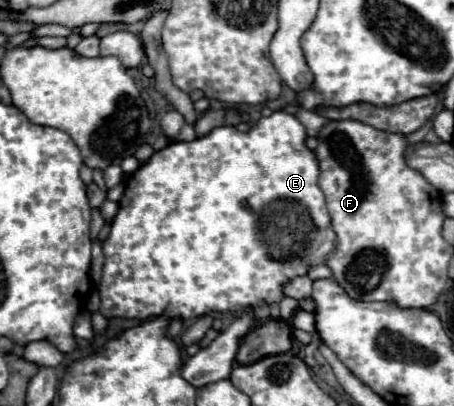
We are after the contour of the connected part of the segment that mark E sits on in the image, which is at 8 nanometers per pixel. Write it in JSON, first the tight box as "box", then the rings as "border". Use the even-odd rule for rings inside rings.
{"box":[99,110,335,320],"border":[[[277,110],[277,112],[273,112],[271,116],[259,118],[259,122],[257,122],[249,132],[239,132],[235,126],[219,126],[219,128],[215,128],[213,132],[209,132],[207,136],[203,136],[203,138],[195,138],[193,142],[171,142],[167,148],[155,152],[147,164],[141,164],[139,170],[133,172],[131,178],[127,180],[125,194],[123,194],[123,198],[121,198],[121,202],[119,202],[119,212],[117,212],[117,216],[115,216],[113,222],[111,222],[109,238],[103,242],[105,264],[103,264],[101,284],[99,284],[99,296],[101,296],[101,308],[99,308],[99,312],[101,312],[105,318],[137,318],[137,320],[147,320],[147,318],[153,318],[153,316],[159,316],[159,314],[167,314],[167,316],[171,316],[171,318],[181,316],[181,318],[185,318],[185,320],[193,320],[193,318],[199,318],[199,316],[211,314],[211,312],[217,312],[217,314],[225,314],[225,312],[243,312],[243,310],[255,308],[255,306],[259,306],[259,304],[263,304],[263,302],[267,302],[267,304],[279,302],[279,300],[283,298],[283,292],[281,292],[281,290],[283,290],[283,284],[285,284],[289,278],[307,274],[309,266],[313,266],[313,264],[323,264],[323,260],[327,258],[327,254],[335,248],[335,232],[333,232],[333,228],[331,228],[331,218],[329,218],[329,212],[327,212],[327,208],[325,208],[325,196],[323,196],[321,188],[317,186],[317,178],[319,178],[319,166],[317,166],[315,154],[305,146],[305,128],[301,126],[301,122],[299,122],[293,114],[289,114],[289,112],[285,112],[285,110]],[[243,200],[249,202],[251,210],[245,210],[245,208],[241,206]]]}

